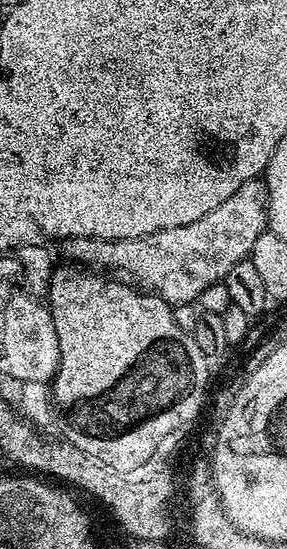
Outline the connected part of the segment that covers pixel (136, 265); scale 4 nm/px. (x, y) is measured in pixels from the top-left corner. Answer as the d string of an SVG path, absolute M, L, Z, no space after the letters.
M253 186L240 188L227 202L203 214L203 218L187 222L187 226L165 228L150 236L126 240L81 238L76 241L77 248L97 264L122 268L138 276L145 283L142 285L153 289L171 304L189 304L216 280L224 281L228 273L250 255L261 232L266 231L267 208L262 193L260 196L255 189Z

